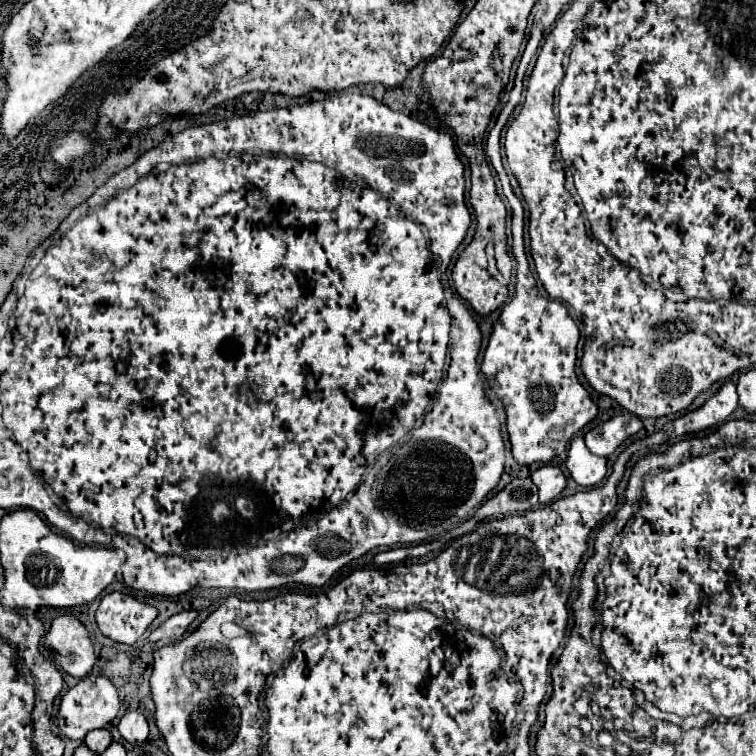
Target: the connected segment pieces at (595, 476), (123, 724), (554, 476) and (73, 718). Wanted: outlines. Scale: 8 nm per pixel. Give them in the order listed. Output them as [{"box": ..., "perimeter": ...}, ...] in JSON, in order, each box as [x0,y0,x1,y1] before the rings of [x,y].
[{"box":[567,438,607,488],"perimeter":[[[573,438],[569,452],[567,452],[567,470],[571,478],[585,488],[599,486],[607,474],[607,460],[593,456],[587,448],[583,438]]]},{"box":[117,712,149,744],"perimeter":[[[129,712],[129,714],[125,714],[125,716],[119,720],[117,730],[119,730],[119,734],[123,736],[123,740],[129,742],[129,744],[143,744],[143,742],[147,742],[147,736],[149,736],[147,720],[145,720],[145,716],[139,714],[139,712]]]},{"box":[531,466,567,504],"perimeter":[[[541,466],[531,474],[535,486],[539,488],[539,502],[549,504],[561,496],[561,492],[567,486],[567,480],[557,466]]]},{"box":[57,674,119,740],"perimeter":[[[89,674],[63,696],[59,712],[57,712],[57,728],[63,738],[83,740],[89,730],[107,728],[115,720],[117,712],[119,712],[119,694],[113,682],[105,676]]]}]

